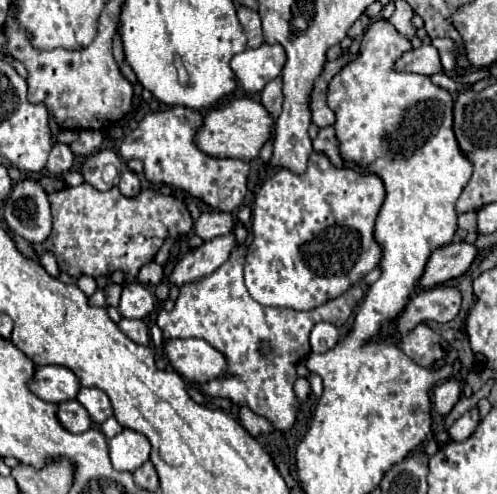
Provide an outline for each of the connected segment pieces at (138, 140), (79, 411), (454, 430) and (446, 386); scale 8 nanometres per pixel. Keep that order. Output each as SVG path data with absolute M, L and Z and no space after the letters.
M172 106L168 110L150 112L146 114L122 140L118 154L122 160L138 158L144 162L144 174L150 184L167 185L172 188L186 190L188 194L196 194L198 200L204 204L222 210L222 212L234 212L244 196L246 196L246 176L248 176L248 164L242 160L220 160L212 158L194 142L196 130L200 130L202 112L184 108L184 106Z
M68 400L68 402L58 404L58 420L68 432L74 432L74 434L80 434L92 428L90 414L78 400Z
M478 408L468 410L468 412L462 414L458 420L454 420L454 424L450 426L450 430L448 430L450 438L452 438L454 442L462 442L462 440L470 438L472 432L476 430L476 426L478 426L478 420L480 420L480 418L478 418Z
M446 380L434 388L434 410L438 414L448 414L460 400L462 384L456 380Z

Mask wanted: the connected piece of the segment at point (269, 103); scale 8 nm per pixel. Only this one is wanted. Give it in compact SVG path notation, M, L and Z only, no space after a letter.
M274 78L262 90L262 106L272 114L272 118L278 118L282 112L282 102L284 102L282 78Z

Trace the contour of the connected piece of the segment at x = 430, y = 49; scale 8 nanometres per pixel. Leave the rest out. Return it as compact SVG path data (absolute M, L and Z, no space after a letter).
M422 44L420 48L406 52L398 62L396 62L396 70L400 72L416 72L416 74L438 74L444 72L442 70L442 62L440 56L436 54L436 48L430 44Z

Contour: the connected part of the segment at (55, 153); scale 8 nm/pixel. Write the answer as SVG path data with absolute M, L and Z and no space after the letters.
M54 144L48 164L46 164L48 174L52 174L52 176L66 174L68 170L72 170L72 166L74 166L74 156L72 156L68 144Z

